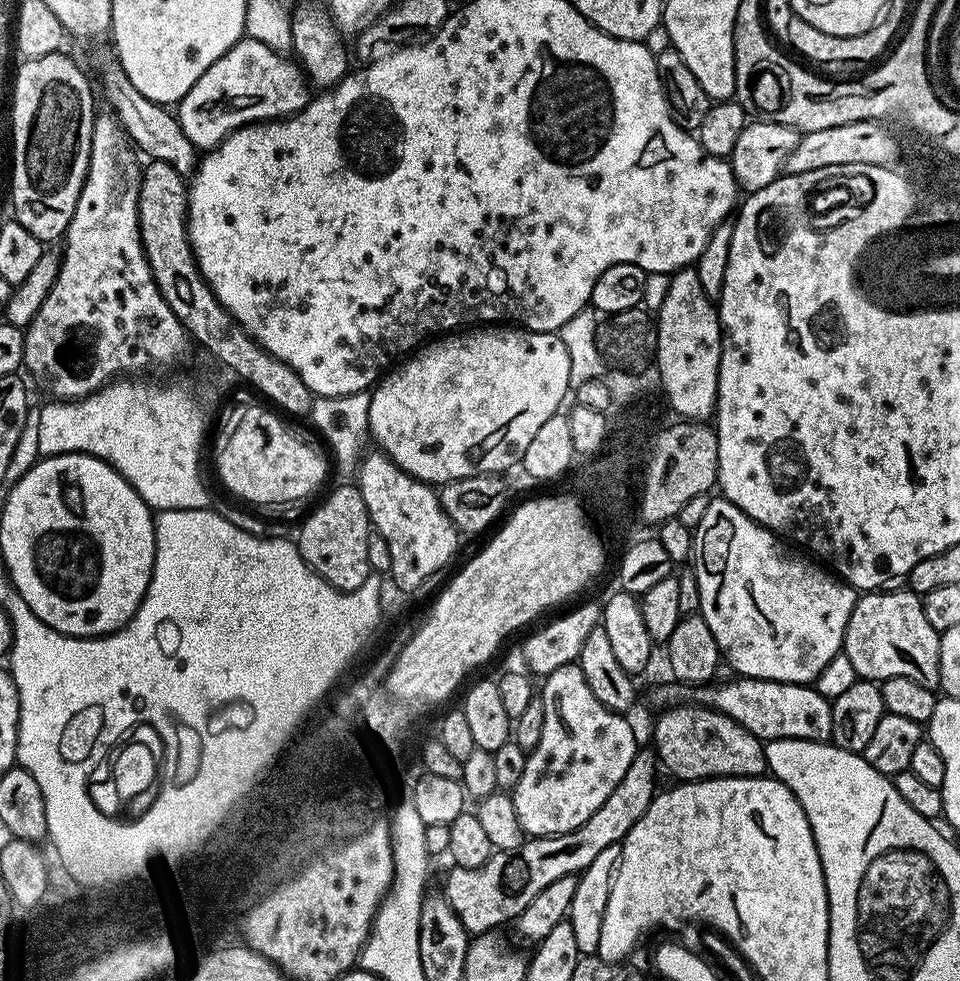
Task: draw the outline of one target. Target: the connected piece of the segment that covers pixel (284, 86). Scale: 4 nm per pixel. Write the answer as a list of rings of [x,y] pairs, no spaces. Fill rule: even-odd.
[[[241,38],[181,98],[178,119],[186,138],[197,150],[211,150],[231,132],[248,124],[279,120],[300,112],[309,99],[309,81],[295,59],[281,54],[267,42]]]

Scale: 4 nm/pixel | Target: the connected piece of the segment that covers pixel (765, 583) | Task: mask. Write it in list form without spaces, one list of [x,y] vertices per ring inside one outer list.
[[[712,498],[706,509],[706,514],[702,514],[702,520],[698,522],[694,529],[694,571],[697,578],[698,590],[701,592],[701,606],[699,615],[703,616],[706,625],[714,634],[714,642],[720,648],[721,657],[733,668],[733,673],[750,680],[777,680],[778,682],[790,682],[791,684],[811,685],[822,674],[825,666],[834,657],[841,655],[844,647],[844,635],[846,626],[850,622],[850,614],[854,610],[858,599],[857,589],[852,585],[844,583],[839,576],[833,574],[827,567],[821,566],[815,559],[801,554],[795,547],[789,546],[775,532],[769,528],[763,528],[758,522],[754,522],[734,502],[723,498]]]

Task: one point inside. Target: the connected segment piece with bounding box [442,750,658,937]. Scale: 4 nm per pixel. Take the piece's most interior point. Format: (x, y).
(483, 898)

